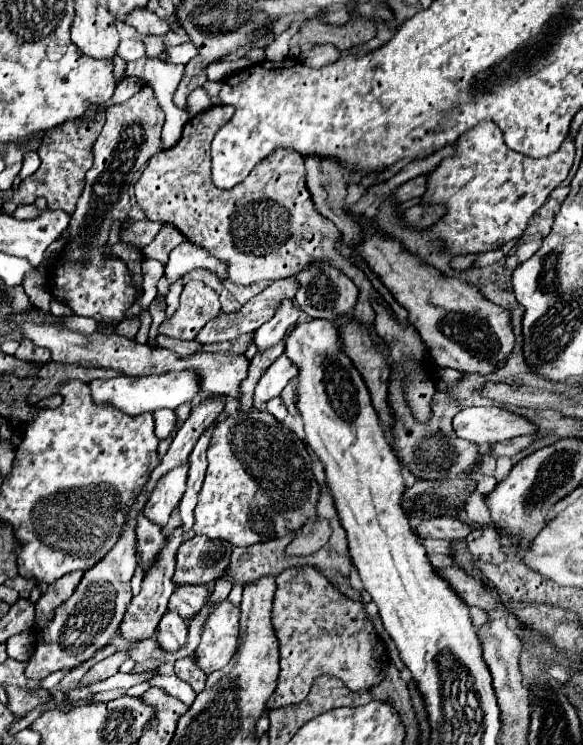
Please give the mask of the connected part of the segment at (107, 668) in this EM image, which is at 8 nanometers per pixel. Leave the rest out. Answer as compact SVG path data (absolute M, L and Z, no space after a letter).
M116 651L112 653L110 657L102 659L100 663L96 663L82 679L82 685L88 685L88 683L94 683L94 681L100 681L100 679L108 679L112 677L114 673L118 673L120 665L130 657L130 651Z

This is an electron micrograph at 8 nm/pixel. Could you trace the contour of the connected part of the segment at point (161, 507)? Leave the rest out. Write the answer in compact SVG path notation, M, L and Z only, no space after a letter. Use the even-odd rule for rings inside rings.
M188 465L166 473L158 481L156 489L152 491L152 495L150 495L150 499L148 499L146 507L144 507L146 519L150 519L154 525L166 527L174 507L182 499L182 493L186 489L186 477L188 477Z

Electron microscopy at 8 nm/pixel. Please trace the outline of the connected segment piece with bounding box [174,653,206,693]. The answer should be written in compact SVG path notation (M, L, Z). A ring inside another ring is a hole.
M194 653L184 657L184 659L178 659L174 663L174 671L176 675L186 681L196 693L200 693L204 689L204 683L206 683L206 673L198 667L198 659L194 659Z

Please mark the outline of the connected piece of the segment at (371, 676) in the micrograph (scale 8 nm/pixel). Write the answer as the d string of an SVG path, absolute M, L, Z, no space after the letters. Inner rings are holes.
M314 567L286 569L276 577L272 625L280 643L280 672L268 709L300 703L320 675L334 675L352 691L368 689L380 681L378 665L384 643L366 617L364 605L344 597Z

